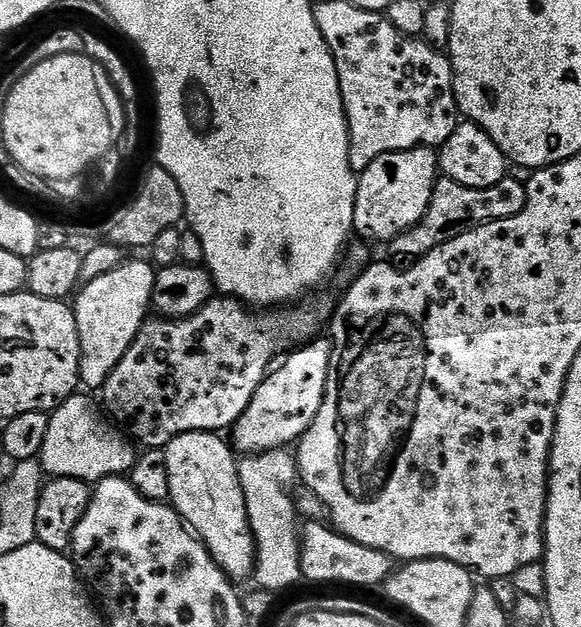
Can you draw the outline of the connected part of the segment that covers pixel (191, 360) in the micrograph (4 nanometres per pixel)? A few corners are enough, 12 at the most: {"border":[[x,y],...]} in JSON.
{"border":[[323,306],[149,318],[103,386],[137,445],[231,429]]}

